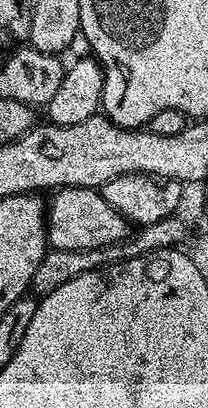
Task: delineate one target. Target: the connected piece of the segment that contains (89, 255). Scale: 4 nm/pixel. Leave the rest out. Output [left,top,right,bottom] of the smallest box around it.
[34,215,186,295]

